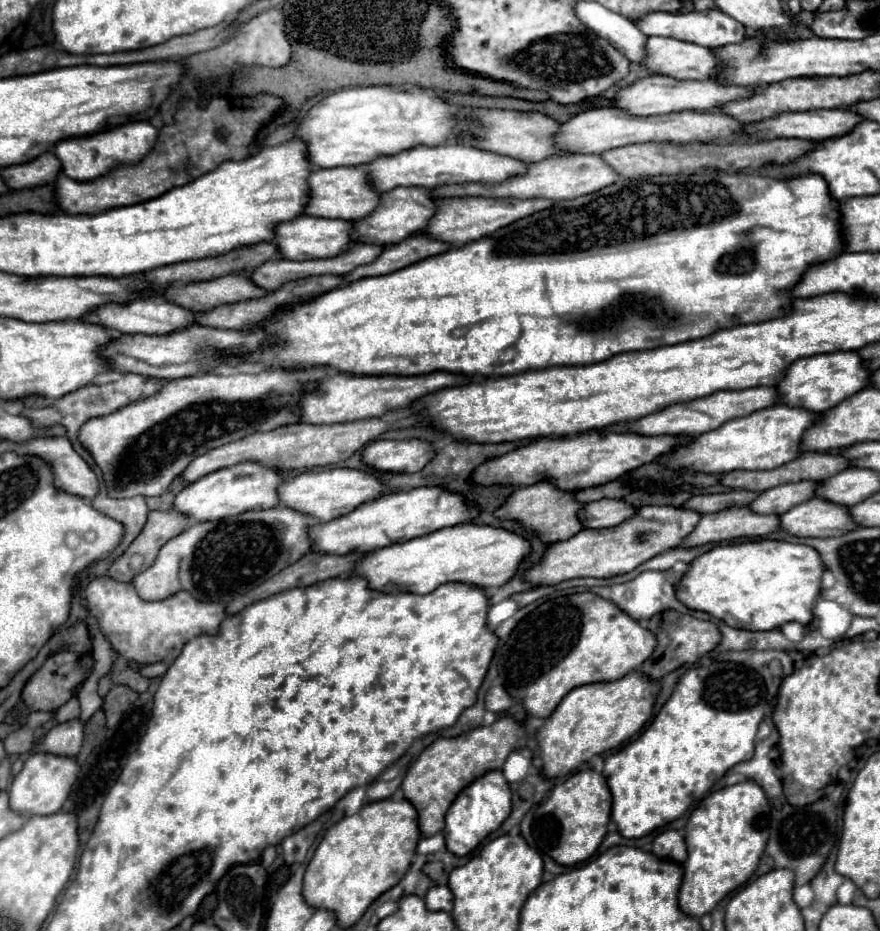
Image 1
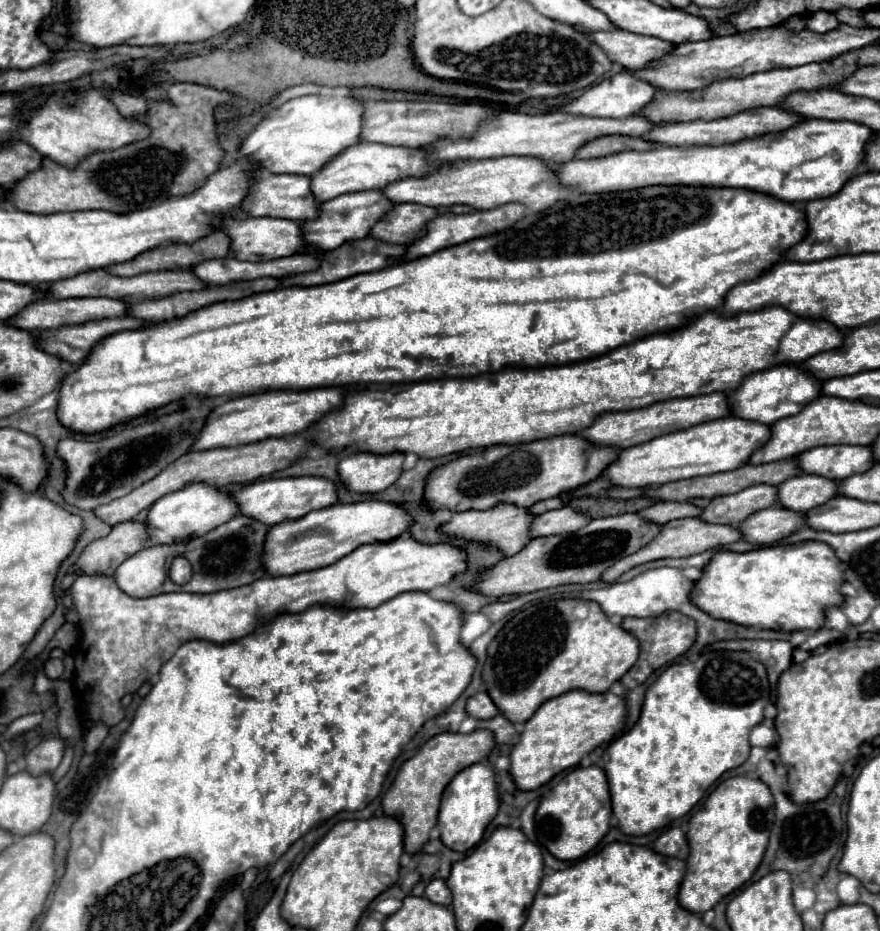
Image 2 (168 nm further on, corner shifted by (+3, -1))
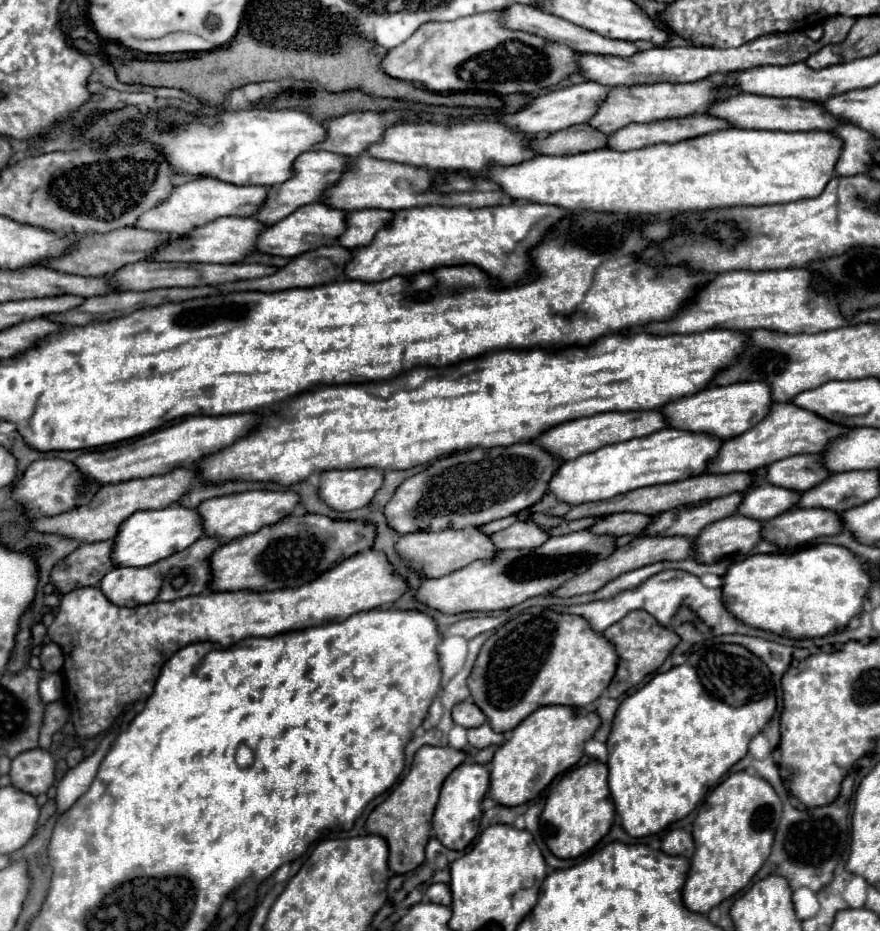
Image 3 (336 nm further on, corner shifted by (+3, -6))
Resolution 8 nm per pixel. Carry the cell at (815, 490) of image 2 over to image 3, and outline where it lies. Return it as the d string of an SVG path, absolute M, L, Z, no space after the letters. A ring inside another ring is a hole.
M760 484L744 494L744 500L740 502L740 508L736 508L736 514L754 518L754 520L772 520L774 516L790 510L796 506L800 494L778 488L772 484Z

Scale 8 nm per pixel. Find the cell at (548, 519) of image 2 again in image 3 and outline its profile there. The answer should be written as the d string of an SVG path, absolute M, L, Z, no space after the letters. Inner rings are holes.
M516 522L496 534L490 534L496 550L532 550L544 544L550 536L534 522Z

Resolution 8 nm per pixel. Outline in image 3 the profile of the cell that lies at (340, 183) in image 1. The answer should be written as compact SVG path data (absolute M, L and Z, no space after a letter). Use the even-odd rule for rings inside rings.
M196 178L182 186L174 186L172 196L164 200L164 204L158 204L156 208L150 208L136 220L136 228L162 232L162 234L186 234L194 226L202 226L214 218L220 216L254 216L262 202L266 200L266 188L264 186L234 186L216 178Z

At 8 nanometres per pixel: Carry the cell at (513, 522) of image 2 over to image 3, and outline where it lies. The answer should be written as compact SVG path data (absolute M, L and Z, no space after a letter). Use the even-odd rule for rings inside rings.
M464 528L464 530L444 530L444 532L414 532L400 536L396 540L398 556L410 564L416 572L424 578L440 578L454 570L464 568L466 564L480 560L480 558L494 558L496 548L490 542L490 536L482 534L478 528Z

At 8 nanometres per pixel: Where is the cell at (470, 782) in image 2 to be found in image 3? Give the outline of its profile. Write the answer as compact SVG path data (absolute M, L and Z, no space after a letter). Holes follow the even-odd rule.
M462 762L458 768L454 768L448 778L442 784L440 800L434 810L432 818L432 830L434 836L450 850L464 850L476 836L476 826L480 822L480 802L484 800L490 786L490 772L486 766L476 762Z

